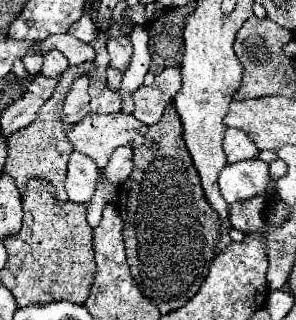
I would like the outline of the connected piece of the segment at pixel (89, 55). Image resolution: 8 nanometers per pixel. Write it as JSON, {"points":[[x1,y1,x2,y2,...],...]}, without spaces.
{"points":[[62,33,62,35,50,35,46,41,42,41,40,45,34,45,34,53,44,55,44,51,52,51,58,49,60,53,64,53,64,57,68,59,70,65,82,65,86,61,94,61,96,51,92,49,92,45,82,43,80,39]]}

